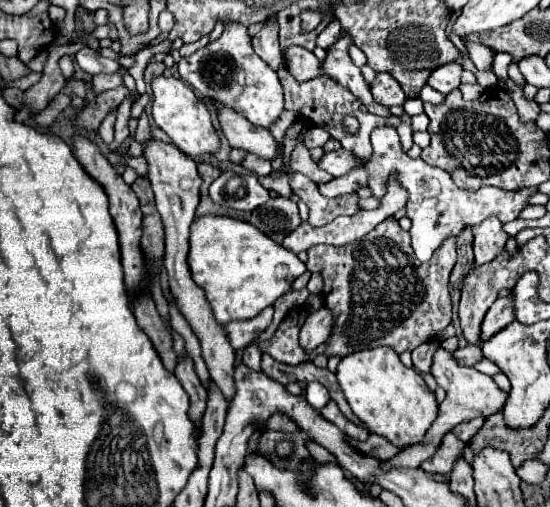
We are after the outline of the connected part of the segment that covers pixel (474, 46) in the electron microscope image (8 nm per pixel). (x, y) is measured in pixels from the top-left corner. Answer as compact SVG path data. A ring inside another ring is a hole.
M466 43L466 49L468 49L468 53L470 53L478 71L490 71L492 57L496 55L494 49L490 49L486 45L478 45L478 43Z

